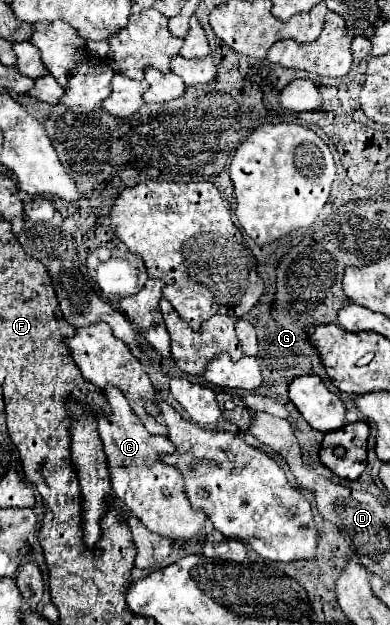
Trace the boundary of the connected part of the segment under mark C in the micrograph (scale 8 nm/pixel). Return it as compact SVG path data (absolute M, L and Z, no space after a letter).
M107 387L103 393L111 405L111 415L101 417L97 421L97 429L105 447L115 497L145 527L149 527L149 531L181 543L191 541L201 533L207 515L203 515L203 511L191 509L191 503L183 487L183 475L179 473L179 469L175 471L173 465L161 461L161 455L175 453L175 445L167 437L147 433L147 429L133 413L133 409L129 407L127 399L119 389Z

